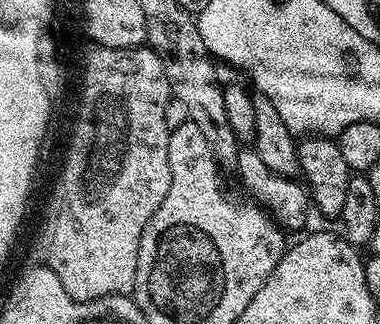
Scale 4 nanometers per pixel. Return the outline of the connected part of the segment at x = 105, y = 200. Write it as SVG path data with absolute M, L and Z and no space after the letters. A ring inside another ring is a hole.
M149 47L137 49L118 49L102 51L98 49L89 55L89 73L86 81L86 104L82 108L81 124L78 124L77 137L74 137L74 149L71 149L69 165L66 165L61 184L54 193L53 208L50 208L49 224L46 229L46 241L49 242L51 265L57 269L62 284L66 285L68 295L74 301L91 301L108 295L121 297L133 294L136 283L136 255L140 255L140 235L144 235L144 227L152 215L156 215L156 207L164 203L164 195L168 195L172 183L172 171L168 171L168 139L172 128L171 122L166 122L166 108L172 105L170 80L164 71L164 63L160 63L154 50Z

